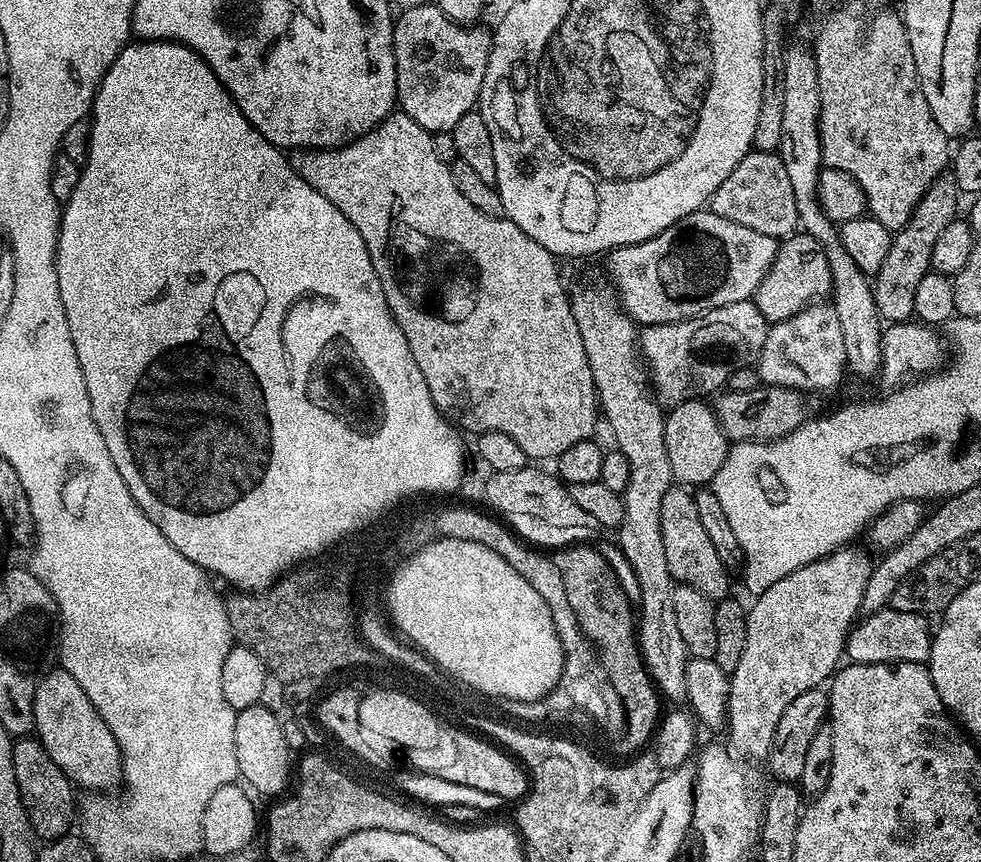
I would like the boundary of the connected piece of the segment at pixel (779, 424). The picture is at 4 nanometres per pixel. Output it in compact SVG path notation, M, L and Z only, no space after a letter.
M764 384L745 392L721 391L714 400L714 411L729 441L777 440L802 426L809 419L809 397L793 388Z

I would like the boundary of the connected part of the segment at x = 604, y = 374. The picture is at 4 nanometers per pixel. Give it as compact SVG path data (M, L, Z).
M607 279L584 280L570 292L574 322L578 322L578 334L582 334L582 346L586 346L586 358L590 362L590 370L594 378L594 386L598 397L602 416L608 419L608 428L616 439L615 447L626 454L626 462L630 462L630 482L626 482L626 490L622 493L624 513L618 529L620 535L620 552L626 563L632 567L632 576L636 579L636 588L640 591L640 608L638 604L638 643L640 655L644 658L644 666L652 677L659 695L672 700L683 701L688 695L686 690L686 666L689 654L686 642L682 642L682 633L678 631L678 621L674 615L674 590L677 583L672 579L670 566L666 566L666 549L662 543L662 498L666 490L674 487L670 458L666 455L666 434L664 433L665 409L656 399L648 379L646 365L638 347L638 328L620 306L620 298L616 289Z

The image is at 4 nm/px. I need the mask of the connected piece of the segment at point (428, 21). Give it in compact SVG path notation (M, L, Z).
M434 2L405 8L395 17L392 25L392 49L396 63L398 108L430 133L451 132L454 126L458 126L462 114L477 107L482 82L486 78L486 62L492 49L492 32L480 27L465 26L454 22L449 16L440 15L440 8Z

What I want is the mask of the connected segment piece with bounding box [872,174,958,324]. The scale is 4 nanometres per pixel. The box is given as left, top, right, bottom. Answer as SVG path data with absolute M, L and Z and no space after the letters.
M951 175L939 176L926 190L926 194L922 194L906 226L895 229L890 250L886 253L882 266L874 274L872 286L881 321L902 324L915 317L914 293L918 290L918 282L922 282L922 278L932 267L930 254L934 250L934 241L940 237L944 227L950 226L950 222L957 219L956 196L958 197L958 189Z

